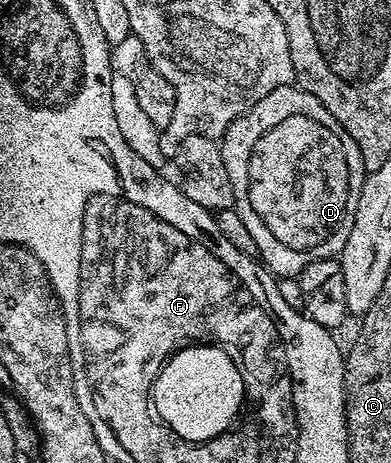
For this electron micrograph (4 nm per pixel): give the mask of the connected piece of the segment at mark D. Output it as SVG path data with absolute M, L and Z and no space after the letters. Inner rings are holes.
M295 84L282 86L269 92L269 96L257 100L257 104L253 104L253 108L249 108L240 118L229 124L229 128L223 133L221 139L221 149L225 160L225 169L229 172L229 184L233 184L233 196L235 197L233 208L241 216L245 228L249 228L249 236L253 236L253 241L259 249L258 257L270 273L276 276L298 276L309 264L322 258L336 257L342 252L345 248L345 240L349 240L349 228L353 228L353 216L357 212L357 200L361 196L365 171L361 152L357 148L353 136L349 136L349 132L345 132L345 128L341 128L341 124L337 124L337 120L333 120L333 112L329 112L329 108L325 108L325 104L321 104L321 100L317 100L317 96L299 89ZM331 166L343 166L343 172L333 172Z

